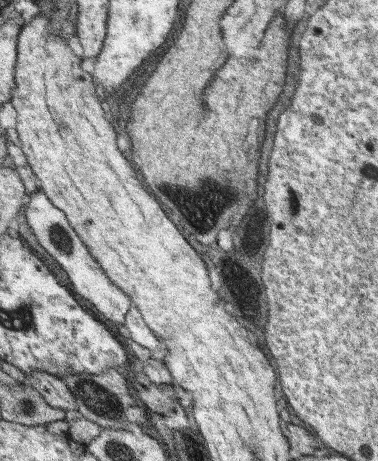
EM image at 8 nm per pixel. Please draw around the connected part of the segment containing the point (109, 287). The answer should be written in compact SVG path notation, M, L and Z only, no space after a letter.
M39 188L36 192L29 194L29 201L24 205L24 210L26 222L33 235L35 235L39 245L54 261L57 261L59 267L65 272L71 283L73 294L81 299L87 299L105 319L114 325L123 324L123 318L131 306L129 297L123 291L119 291L107 279L105 273L99 269L99 265L89 255L85 244L69 225L65 214L59 208L56 208Z

